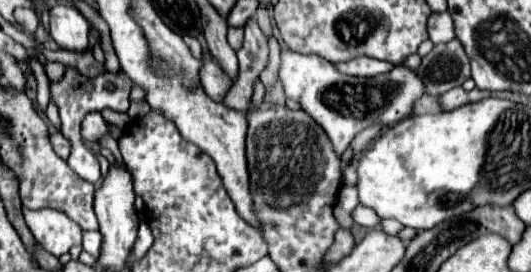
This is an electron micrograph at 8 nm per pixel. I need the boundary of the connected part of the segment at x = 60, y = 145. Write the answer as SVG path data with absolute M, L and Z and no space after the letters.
M61 132L51 134L51 144L53 144L55 152L57 152L63 160L67 160L67 158L69 158L69 154L71 154L71 142L69 142Z

